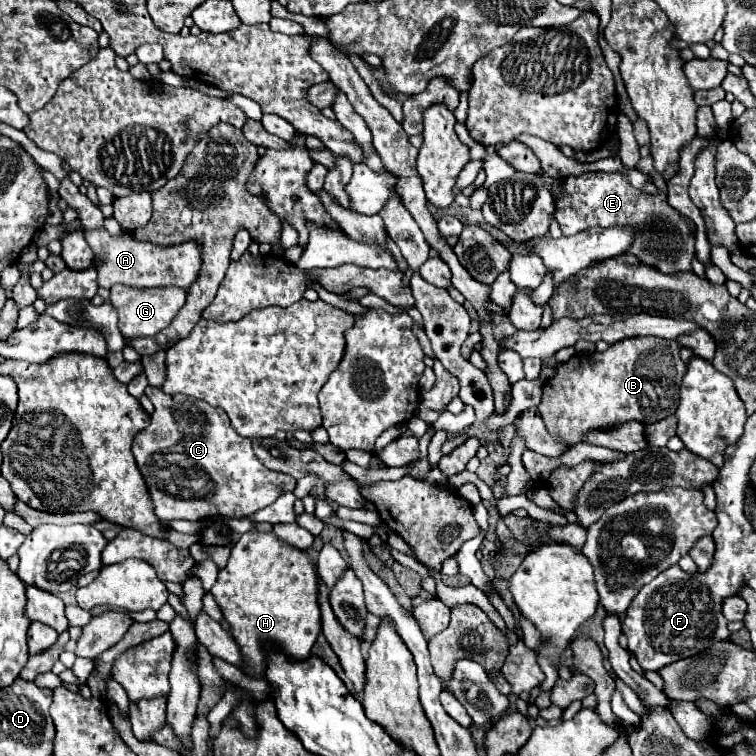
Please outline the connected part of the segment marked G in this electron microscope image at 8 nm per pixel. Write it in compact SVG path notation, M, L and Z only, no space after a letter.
M115 284L111 288L111 304L115 306L119 314L119 330L121 334L131 340L131 338L141 338L141 336L153 336L167 328L175 314L183 308L185 302L185 290L167 286L167 288L129 288L123 284Z

